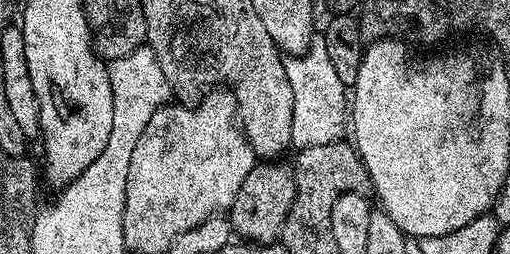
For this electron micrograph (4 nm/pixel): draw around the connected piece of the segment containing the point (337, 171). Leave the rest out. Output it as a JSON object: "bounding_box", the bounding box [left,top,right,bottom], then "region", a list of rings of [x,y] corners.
{"bounding_box":[286,143,373,236],"region":[[[336,143],[329,145],[311,145],[309,148],[299,150],[296,153],[295,162],[292,161],[291,167],[294,172],[294,200],[286,220],[289,222],[287,226],[287,236],[309,236],[309,212],[311,214],[327,214],[332,212],[333,204],[336,203],[337,198],[343,194],[357,194],[357,195],[372,195],[373,188],[371,184],[371,177],[368,176],[364,164],[359,159],[359,155],[354,152],[344,152],[340,149],[341,146]]]}

